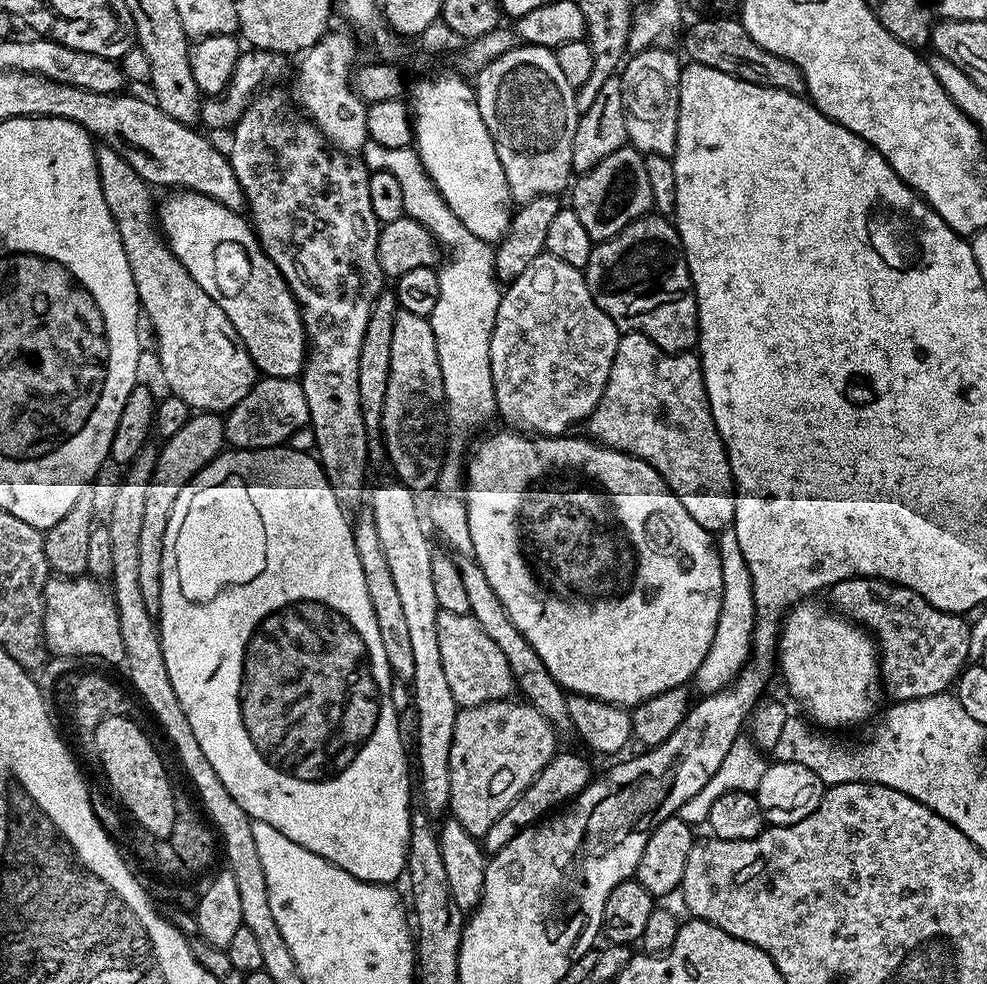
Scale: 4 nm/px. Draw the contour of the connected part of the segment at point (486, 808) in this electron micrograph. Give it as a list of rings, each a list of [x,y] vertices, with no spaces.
[[[520,698],[491,700],[473,708],[460,708],[454,722],[454,742],[450,750],[450,812],[466,830],[483,838],[486,830],[510,810],[510,806],[534,782],[536,775],[550,762],[558,751],[558,733],[533,704]]]

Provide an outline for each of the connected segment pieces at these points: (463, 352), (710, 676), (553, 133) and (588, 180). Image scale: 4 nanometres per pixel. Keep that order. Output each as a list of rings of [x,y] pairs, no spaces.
[[[371,142],[364,145],[362,159],[372,172],[389,172],[402,185],[404,214],[417,220],[432,233],[437,245],[448,251],[448,261],[439,265],[440,293],[438,306],[431,314],[438,362],[442,366],[446,416],[460,428],[476,428],[497,415],[494,382],[490,370],[490,338],[502,295],[501,281],[496,279],[496,257],[491,243],[466,230],[446,206],[436,183],[428,177],[415,147],[387,148]]]
[[[730,527],[724,529],[723,532],[719,533],[718,539],[716,540],[716,549],[718,550],[718,558],[722,562],[722,606],[718,610],[718,626],[714,626],[714,637],[713,641],[710,642],[710,650],[706,652],[706,657],[703,659],[702,666],[698,668],[692,679],[693,687],[697,688],[697,693],[701,695],[712,695],[715,692],[720,691],[727,685],[731,683],[733,677],[741,671],[741,669],[748,662],[751,657],[752,650],[752,627],[756,624],[756,607],[754,606],[754,588],[750,582],[750,570],[746,566],[746,558],[742,558],[742,546],[738,546],[738,538],[736,537],[735,527]]]
[[[521,43],[501,57],[494,58],[475,74],[474,91],[478,114],[482,114],[486,130],[490,130],[494,150],[498,150],[498,162],[502,162],[502,170],[506,170],[506,182],[510,186],[513,201],[521,205],[539,196],[563,193],[563,188],[565,191],[569,187],[574,176],[570,146],[574,146],[574,130],[580,121],[580,113],[575,109],[576,89],[566,82],[558,67],[555,51],[537,44]]]
[[[625,146],[602,158],[602,162],[594,166],[594,170],[575,177],[570,188],[570,206],[574,214],[578,214],[586,234],[590,234],[593,242],[614,238],[626,226],[630,226],[630,222],[653,211],[644,157],[644,153],[636,148]]]

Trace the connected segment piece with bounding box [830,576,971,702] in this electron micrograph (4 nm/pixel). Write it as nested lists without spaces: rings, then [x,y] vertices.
[[[855,576],[832,585],[830,595],[835,611],[874,637],[878,645],[882,688],[887,695],[889,692],[893,696],[893,701],[947,693],[969,663],[969,621],[963,615],[930,606],[922,594],[914,594],[914,590],[906,586],[869,576]]]

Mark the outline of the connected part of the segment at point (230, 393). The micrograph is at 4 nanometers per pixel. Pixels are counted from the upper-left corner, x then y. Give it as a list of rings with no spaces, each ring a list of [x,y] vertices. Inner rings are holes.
[[[107,146],[97,147],[96,165],[98,182],[102,182],[102,198],[106,198],[106,206],[110,206],[110,214],[118,226],[118,234],[126,250],[126,262],[130,262],[130,274],[134,278],[140,307],[147,323],[149,320],[156,331],[156,352],[160,355],[160,372],[168,383],[167,391],[182,398],[182,402],[186,402],[189,409],[196,412],[228,413],[231,408],[238,406],[238,402],[242,402],[242,398],[246,398],[246,394],[250,394],[250,390],[256,385],[256,364],[238,338],[230,318],[226,318],[222,306],[218,306],[218,302],[214,302],[214,298],[210,298],[210,294],[206,294],[206,290],[202,290],[202,286],[198,286],[198,282],[190,278],[186,266],[178,262],[176,255],[165,244],[158,227],[158,208],[154,200],[152,204],[153,189],[141,178],[138,170],[134,170],[134,166],[130,166],[130,162],[122,158],[122,154]]]

